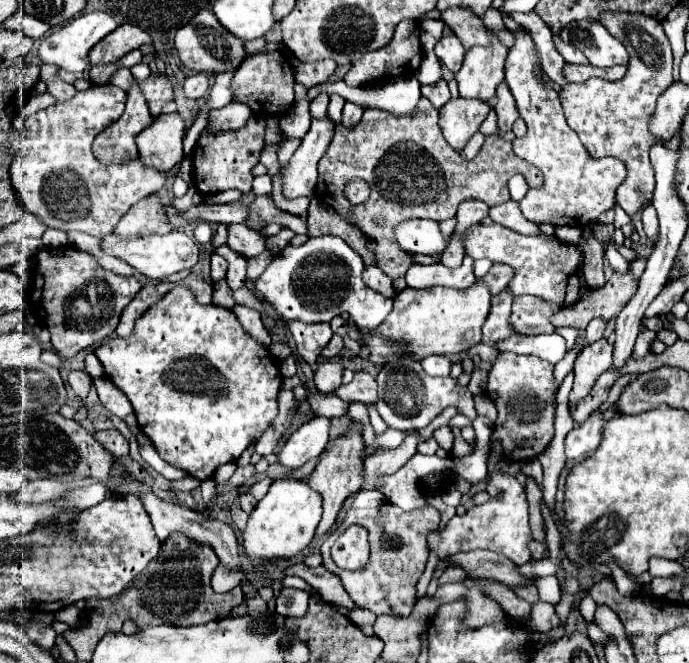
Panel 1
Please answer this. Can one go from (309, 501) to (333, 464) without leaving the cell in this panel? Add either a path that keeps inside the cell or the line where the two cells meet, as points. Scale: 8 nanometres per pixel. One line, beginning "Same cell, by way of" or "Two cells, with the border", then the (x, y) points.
Two cells, with the border (308, 480), (308, 485), (316, 493), (320, 494), (323, 507), (323, 513), (320, 522), (318, 523), (314, 538)

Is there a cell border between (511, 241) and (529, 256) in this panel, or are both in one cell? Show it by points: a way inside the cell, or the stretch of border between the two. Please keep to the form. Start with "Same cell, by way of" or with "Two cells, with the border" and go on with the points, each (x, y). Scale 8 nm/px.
Same cell, by way of (524, 253)

